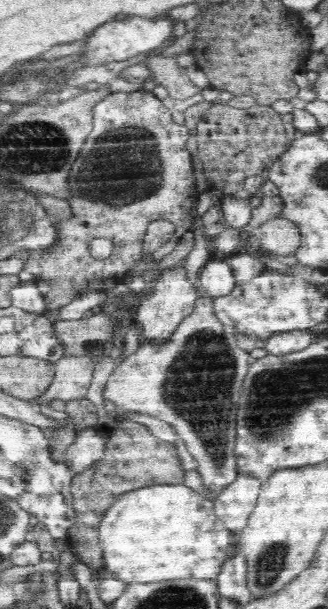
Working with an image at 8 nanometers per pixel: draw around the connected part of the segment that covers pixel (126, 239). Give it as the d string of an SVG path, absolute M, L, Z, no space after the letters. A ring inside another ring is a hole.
M144 89L134 92L110 93L98 102L91 110L94 130L85 140L80 156L72 164L68 176L68 188L74 192L68 198L72 210L70 218L55 222L58 240L40 254L31 252L23 269L33 274L35 280L47 280L55 285L80 288L80 290L113 289L124 281L128 270L132 270L144 253L142 239L146 228L154 220L169 220L175 225L175 233L170 240L151 252L151 260L162 260L176 250L178 242L185 232L190 231L193 224L191 210L193 202L199 197L192 168L191 153L186 143L193 130L186 125L178 125L170 115L168 108L152 92ZM94 239L108 239L114 243L112 254L105 259L91 256L89 244Z

